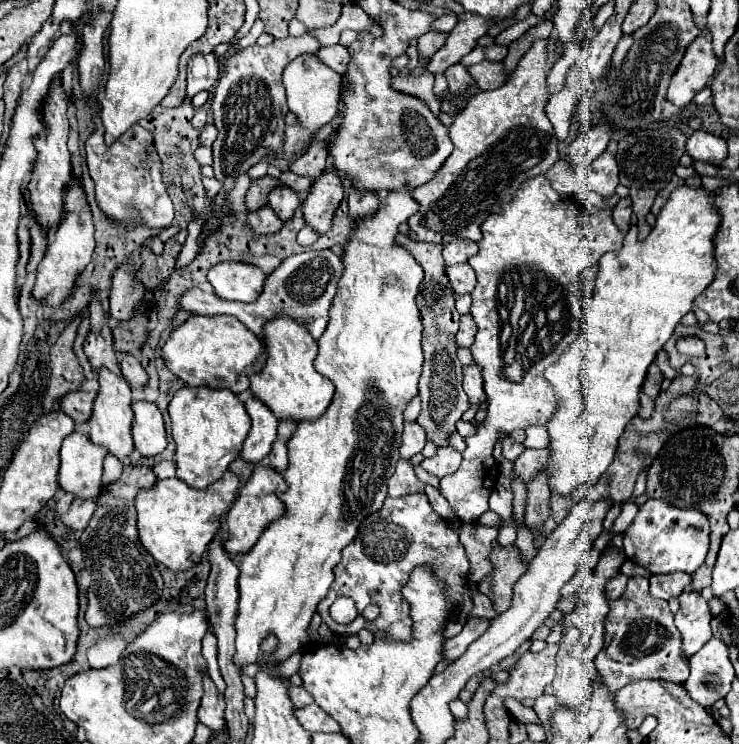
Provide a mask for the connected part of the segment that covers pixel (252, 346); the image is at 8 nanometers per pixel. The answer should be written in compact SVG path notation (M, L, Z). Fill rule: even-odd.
M191 316L175 328L161 348L165 366L193 388L227 388L241 394L249 388L249 374L259 372L265 364L263 342L243 326L235 316Z

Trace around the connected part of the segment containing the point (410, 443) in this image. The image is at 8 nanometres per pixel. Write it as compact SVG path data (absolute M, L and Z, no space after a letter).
M405 424L403 430L403 444L401 444L401 458L411 460L415 454L421 454L425 446L425 430L419 424Z

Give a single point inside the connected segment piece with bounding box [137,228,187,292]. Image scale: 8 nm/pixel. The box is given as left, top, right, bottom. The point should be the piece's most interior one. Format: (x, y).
(154, 269)

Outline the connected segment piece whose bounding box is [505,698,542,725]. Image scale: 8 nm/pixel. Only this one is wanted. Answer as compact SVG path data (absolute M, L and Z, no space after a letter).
M511 698L505 700L505 706L510 711L512 717L517 721L522 723L537 723L539 725L542 725L534 709L526 707L520 702Z

